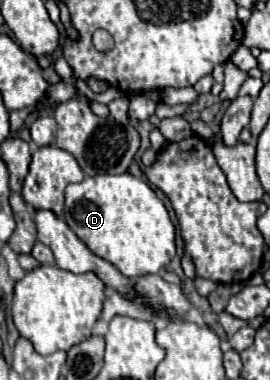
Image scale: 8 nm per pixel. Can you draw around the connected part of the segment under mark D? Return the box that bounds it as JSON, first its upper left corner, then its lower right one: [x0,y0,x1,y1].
[65,173,175,279]

